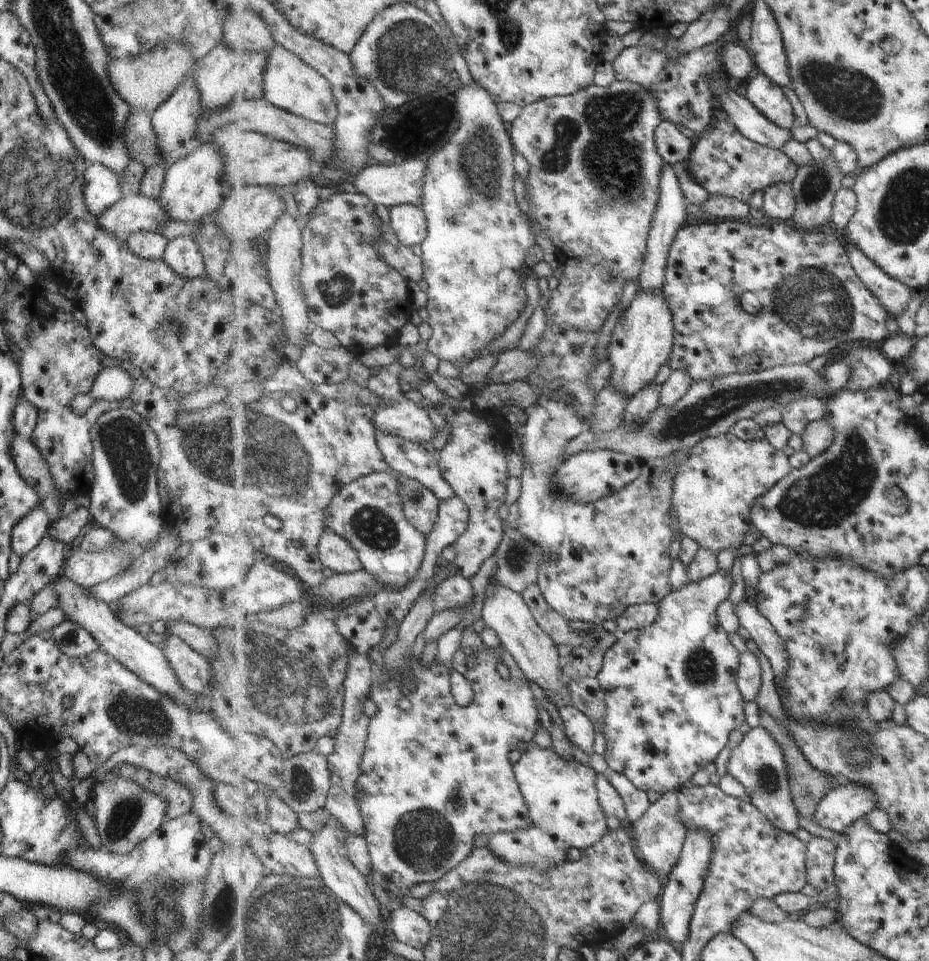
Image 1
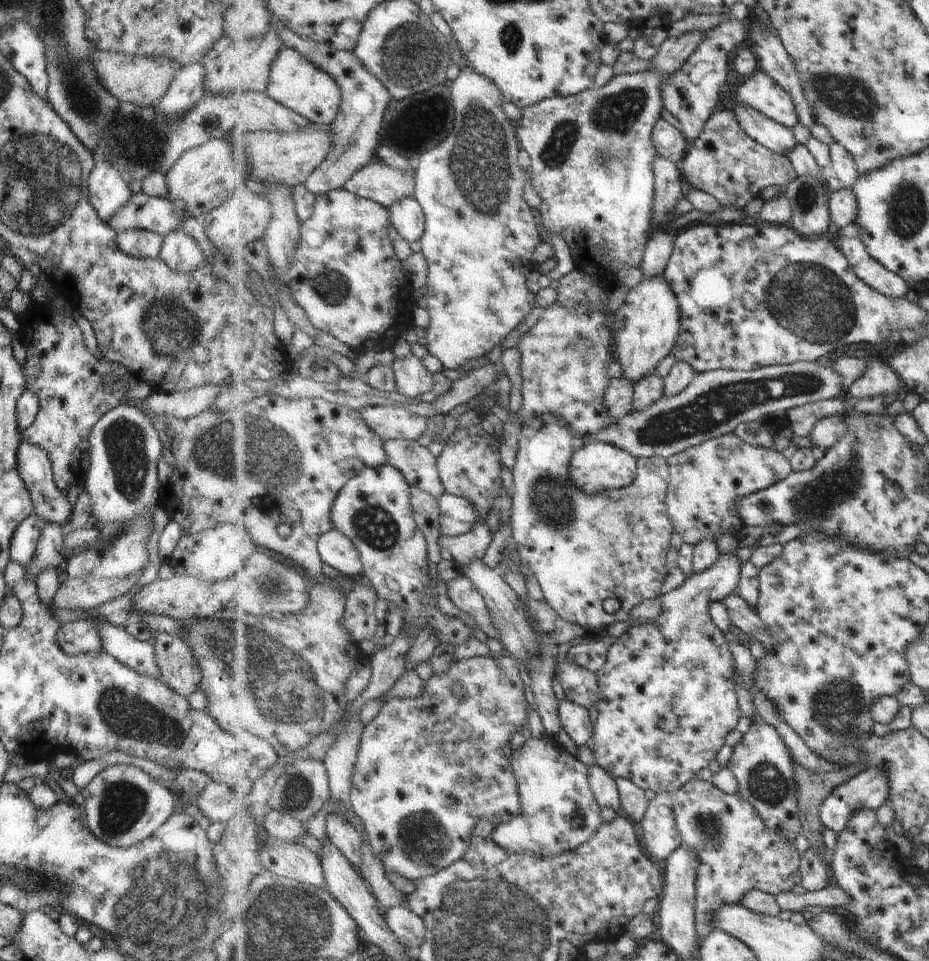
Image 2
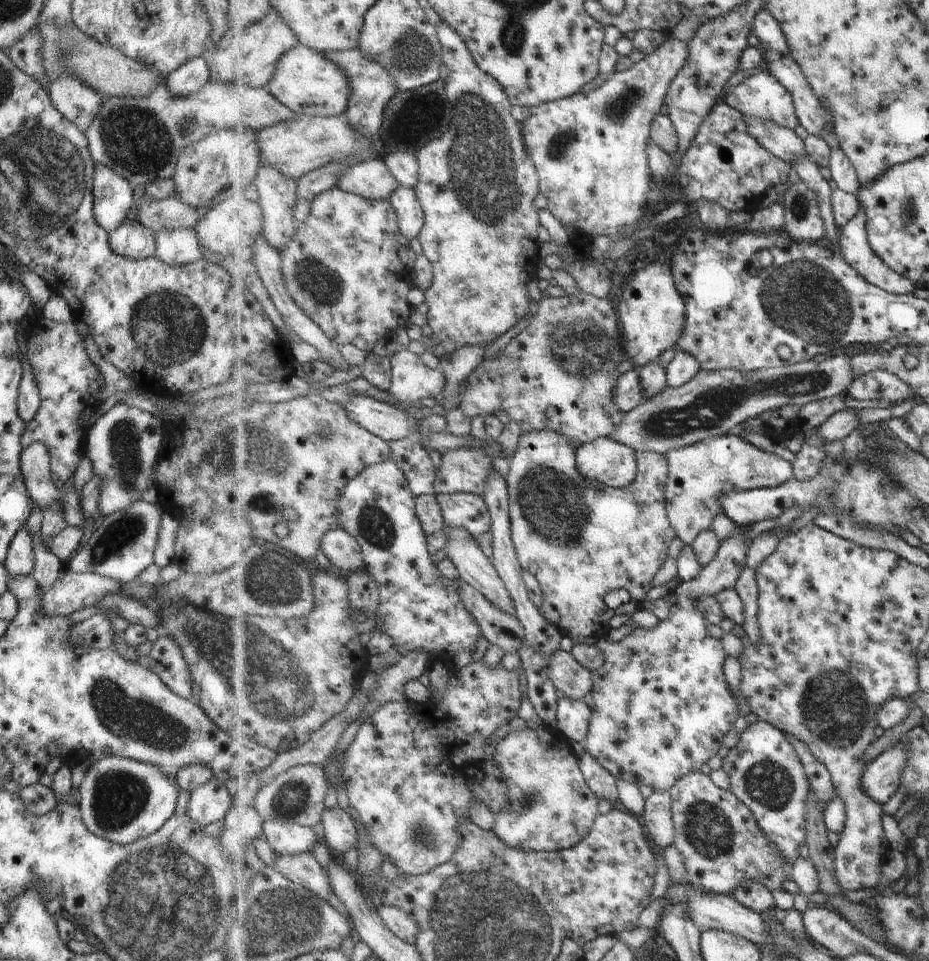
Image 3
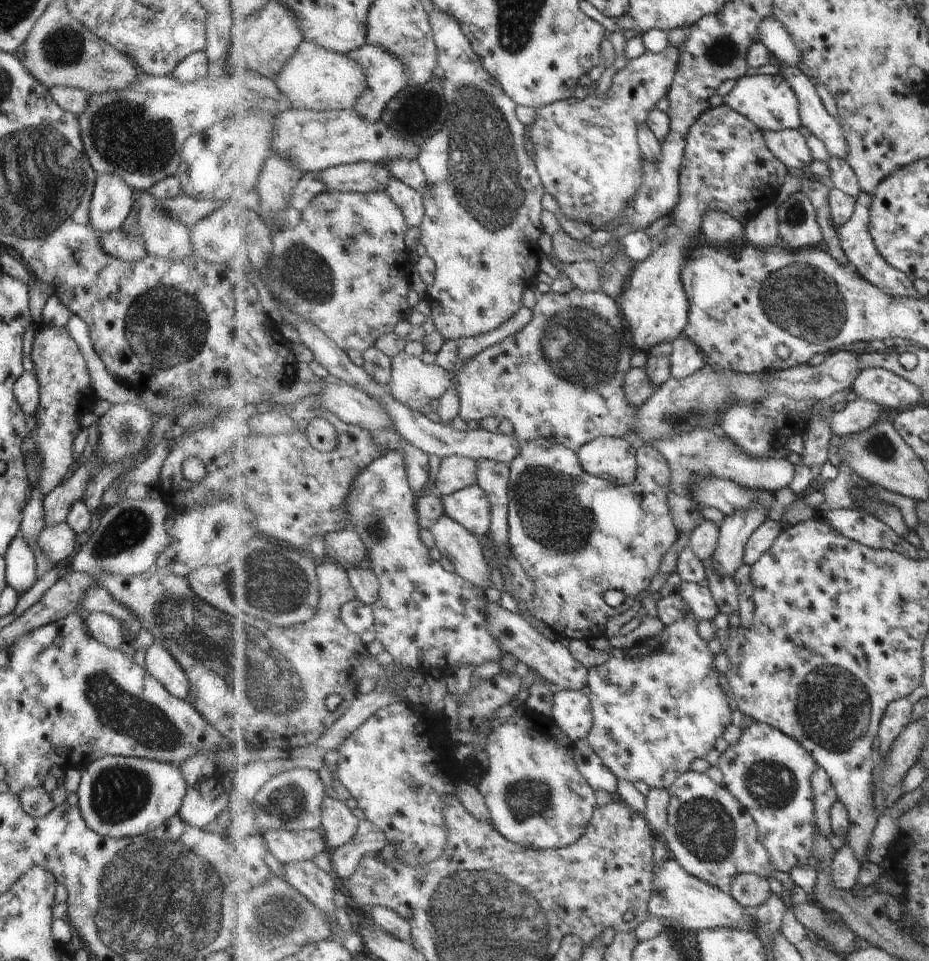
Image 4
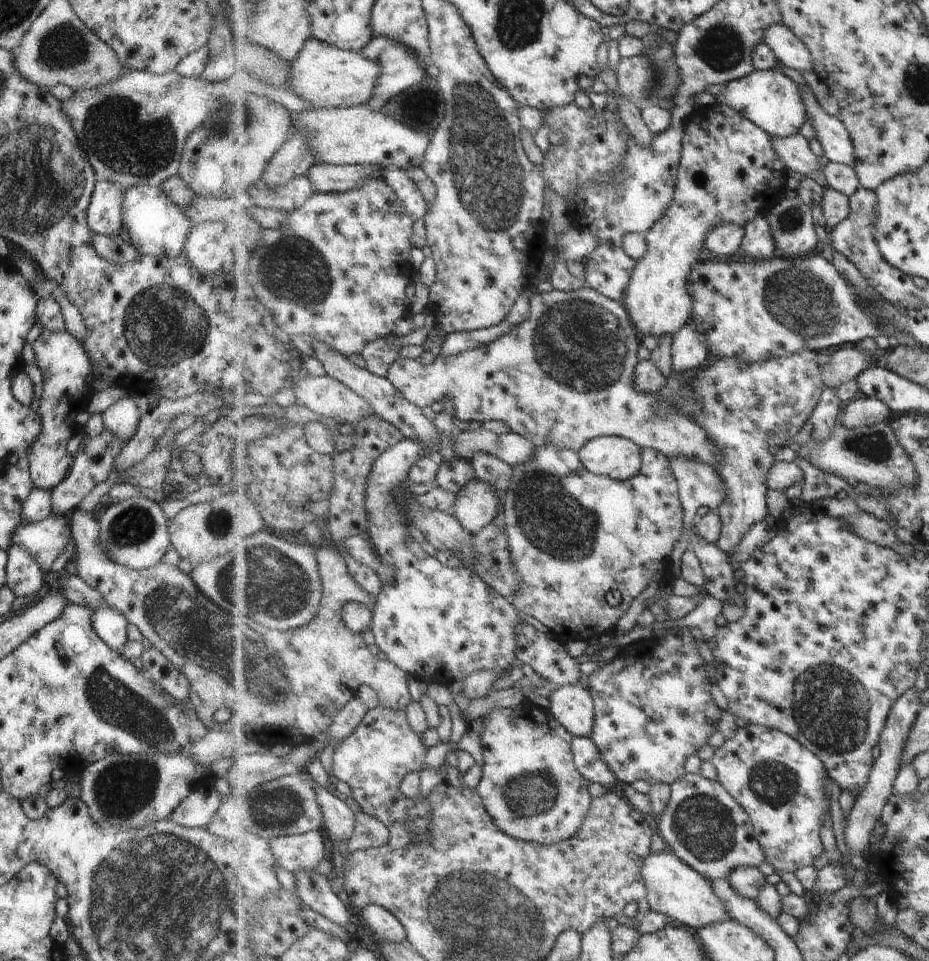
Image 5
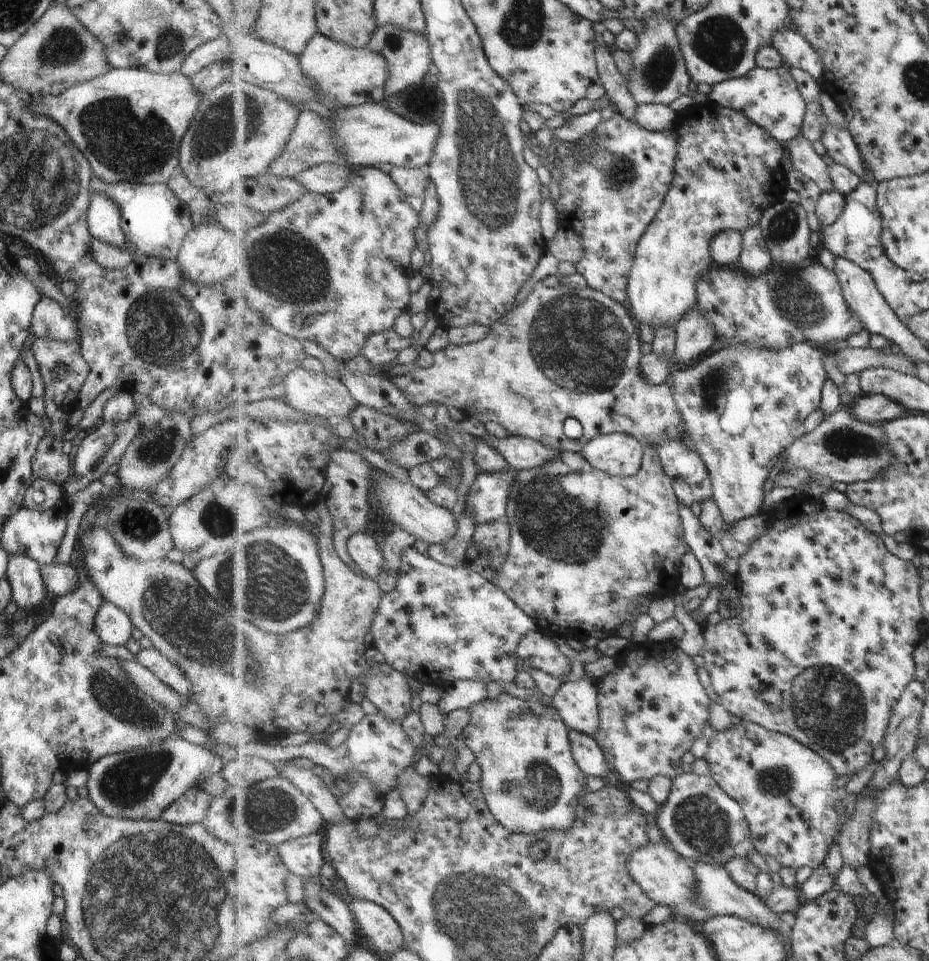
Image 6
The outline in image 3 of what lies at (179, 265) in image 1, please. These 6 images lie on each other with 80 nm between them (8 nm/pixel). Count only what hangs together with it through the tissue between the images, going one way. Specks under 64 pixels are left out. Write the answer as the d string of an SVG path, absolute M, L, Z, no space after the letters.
M193 228L153 230L154 257L169 266L184 265L203 256Z

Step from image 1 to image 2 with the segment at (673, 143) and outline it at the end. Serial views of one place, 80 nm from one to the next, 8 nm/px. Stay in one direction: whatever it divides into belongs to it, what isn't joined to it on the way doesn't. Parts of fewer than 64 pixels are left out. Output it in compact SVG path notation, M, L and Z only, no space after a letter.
M663 119L657 121L654 126L653 142L656 144L659 155L678 164L683 160L689 148L689 140L683 138L683 133Z

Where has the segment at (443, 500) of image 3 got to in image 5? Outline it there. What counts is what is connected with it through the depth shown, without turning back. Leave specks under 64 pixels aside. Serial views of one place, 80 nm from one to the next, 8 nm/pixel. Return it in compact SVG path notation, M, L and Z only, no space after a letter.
M473 479L460 490L454 502L453 515L473 535L495 522L497 516L504 510L502 500L492 488L492 485Z

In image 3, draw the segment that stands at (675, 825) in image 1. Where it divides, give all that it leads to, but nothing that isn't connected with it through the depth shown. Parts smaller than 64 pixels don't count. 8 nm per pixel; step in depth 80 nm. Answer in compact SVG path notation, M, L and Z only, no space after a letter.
M655 790L646 799L643 817L649 836L661 853L674 844L676 827L672 816L672 796L667 791Z

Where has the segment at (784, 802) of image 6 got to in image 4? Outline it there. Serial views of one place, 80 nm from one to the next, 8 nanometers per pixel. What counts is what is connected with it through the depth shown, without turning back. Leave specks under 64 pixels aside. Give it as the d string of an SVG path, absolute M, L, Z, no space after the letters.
M756 722L741 732L738 741L728 745L727 750L721 754L717 766L724 774L725 787L756 820L762 842L769 849L777 870L789 873L791 868L807 865L809 856L812 856L817 824L811 778L819 764L800 742L770 724Z

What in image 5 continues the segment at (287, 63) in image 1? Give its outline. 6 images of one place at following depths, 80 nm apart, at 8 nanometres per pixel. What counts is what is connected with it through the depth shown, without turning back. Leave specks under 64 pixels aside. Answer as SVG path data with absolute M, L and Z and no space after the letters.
M313 37L304 44L304 49L290 64L291 92L306 100L315 109L343 108L365 105L375 96L376 82L381 74L380 66L361 53L346 51Z

